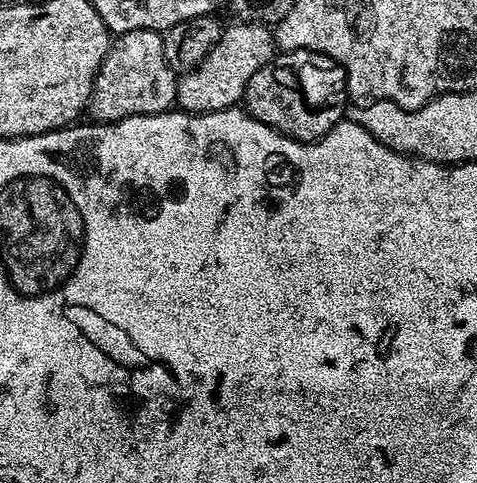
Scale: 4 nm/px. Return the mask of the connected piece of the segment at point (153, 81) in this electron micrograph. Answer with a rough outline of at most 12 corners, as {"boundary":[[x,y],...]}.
{"boundary":[[157,29],[118,34],[90,120],[168,112],[177,74]]}

